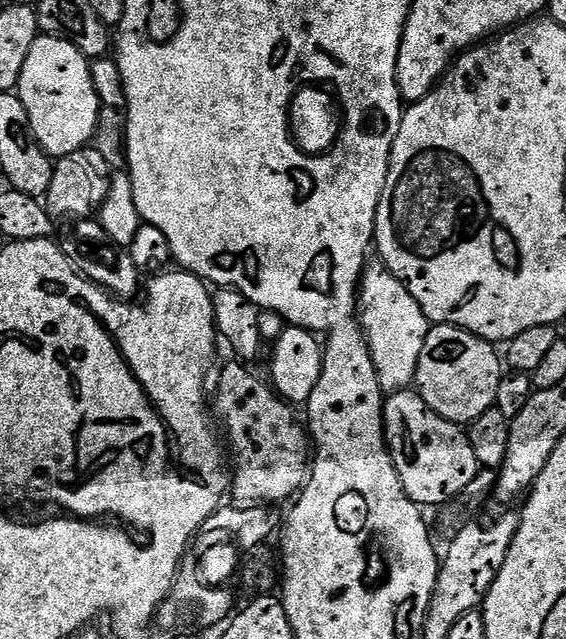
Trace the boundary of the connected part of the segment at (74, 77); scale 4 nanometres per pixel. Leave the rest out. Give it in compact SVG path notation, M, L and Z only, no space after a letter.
M47 35L36 38L22 67L18 96L26 107L32 134L49 157L59 159L70 155L95 138L102 106L94 87L89 58L84 57L72 41Z

